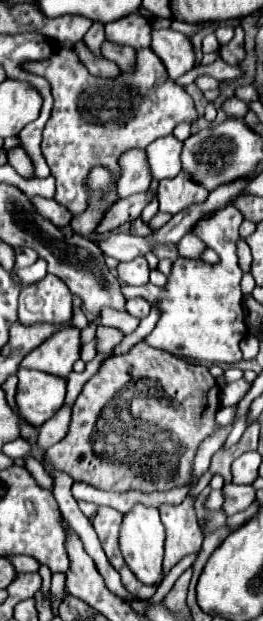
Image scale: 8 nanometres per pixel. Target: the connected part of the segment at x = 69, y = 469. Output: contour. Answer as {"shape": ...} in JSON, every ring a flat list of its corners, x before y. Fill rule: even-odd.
{"shape":[[140,342,128,354,104,360,100,370,84,384,72,408,72,420,66,438,46,450,44,462,60,472,70,474,74,480,84,480,100,490,170,490,188,482,198,444,218,430,214,422,218,408,218,384,214,384,214,378,210,372,206,372,206,368],[146,424,152,424,156,432,142,432,142,426],[160,432,166,432,168,448,150,448,150,442]]}

